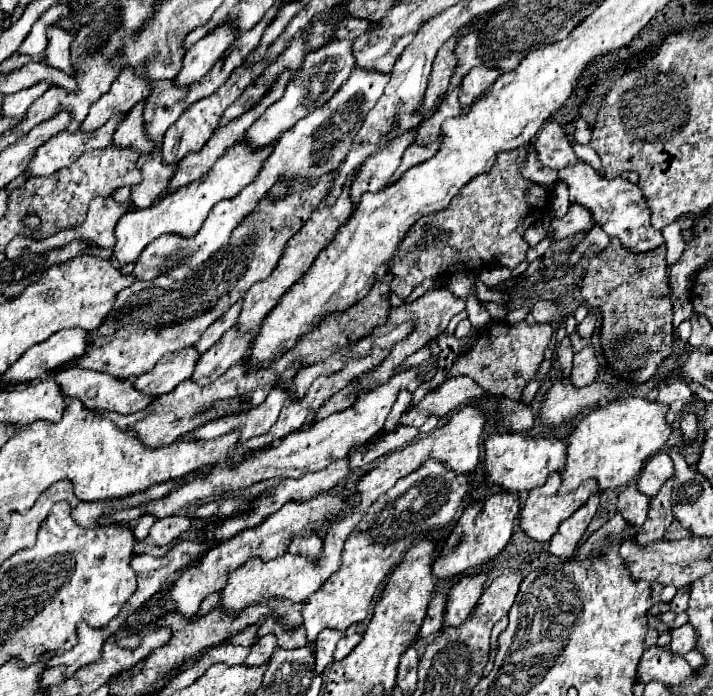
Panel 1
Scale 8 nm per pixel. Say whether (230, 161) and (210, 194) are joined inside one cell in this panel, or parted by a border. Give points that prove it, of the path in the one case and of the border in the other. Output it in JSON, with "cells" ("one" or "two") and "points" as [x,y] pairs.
{"cells":"one","points":[[222,178]]}

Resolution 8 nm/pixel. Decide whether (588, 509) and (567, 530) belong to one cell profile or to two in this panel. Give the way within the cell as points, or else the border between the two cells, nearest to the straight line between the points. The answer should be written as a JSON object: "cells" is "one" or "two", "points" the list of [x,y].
{"cells":"one","points":[[574,524]]}

